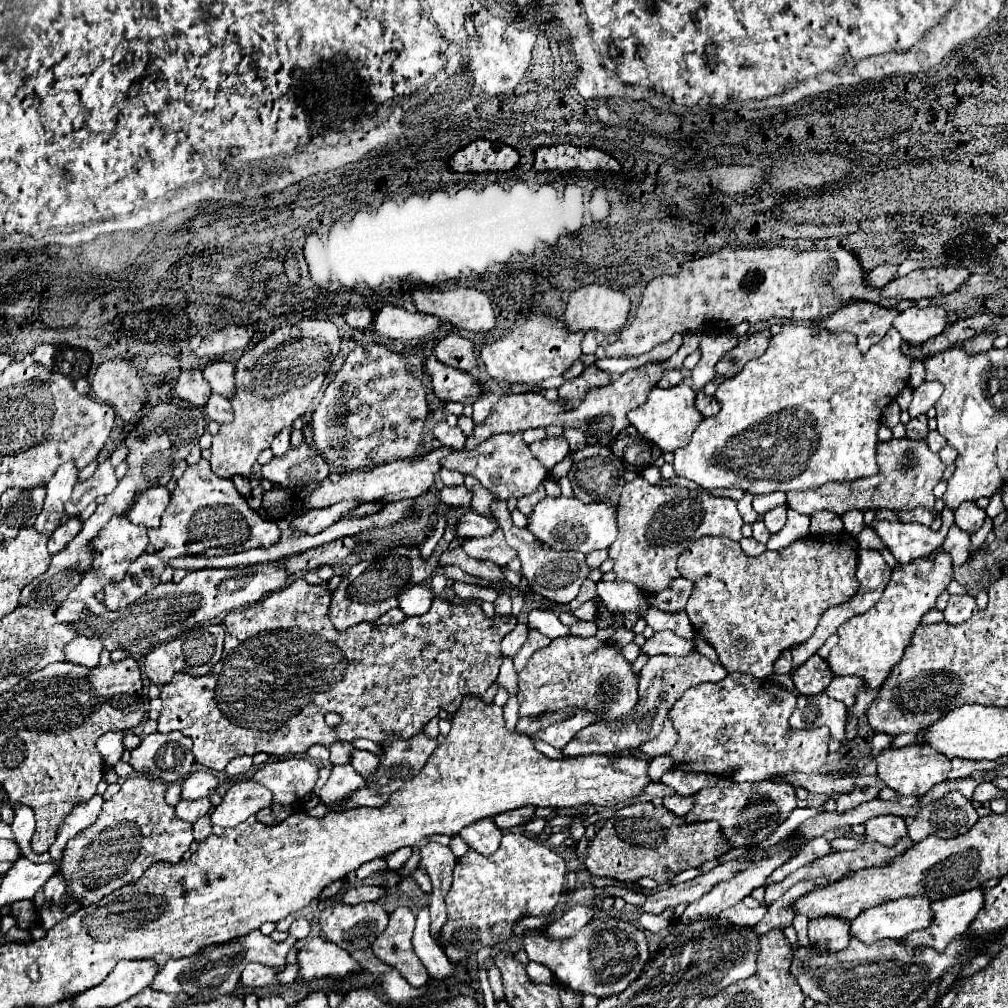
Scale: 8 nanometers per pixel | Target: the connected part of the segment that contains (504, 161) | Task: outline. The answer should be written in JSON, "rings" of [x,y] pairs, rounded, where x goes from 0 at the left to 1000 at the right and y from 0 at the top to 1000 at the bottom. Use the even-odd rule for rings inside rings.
{"rings":[[[473,138],[465,142],[461,148],[449,154],[449,170],[455,172],[481,172],[481,170],[505,170],[517,162],[517,154],[511,148],[505,148],[505,144],[487,142]]]}

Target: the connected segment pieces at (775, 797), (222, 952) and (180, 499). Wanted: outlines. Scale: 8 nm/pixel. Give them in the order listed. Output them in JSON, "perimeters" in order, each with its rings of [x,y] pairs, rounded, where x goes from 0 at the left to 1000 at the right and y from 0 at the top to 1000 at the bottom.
{"perimeters":[[[[755,775],[755,777],[729,777],[727,781],[701,781],[689,787],[691,795],[684,809],[678,813],[682,816],[703,816],[711,814],[715,818],[715,826],[723,830],[725,840],[747,842],[753,840],[759,832],[763,832],[769,822],[783,811],[783,807],[791,801],[789,783],[783,777]]],[[[249,924],[247,928],[229,932],[227,936],[221,936],[221,938],[207,938],[201,943],[193,945],[191,949],[166,953],[162,963],[156,965],[150,981],[164,983],[164,985],[188,985],[188,987],[203,987],[203,989],[207,989],[209,985],[201,985],[201,983],[205,983],[205,981],[225,981],[225,979],[231,981],[235,977],[239,957],[243,957],[247,953],[267,957],[267,959],[275,961],[275,963],[281,963],[283,955],[285,955],[287,939],[289,939],[289,932],[275,936],[269,930],[261,928],[259,924]]],[[[199,455],[195,461],[186,463],[182,473],[176,477],[174,487],[170,489],[170,499],[166,501],[158,525],[148,525],[148,539],[152,541],[152,549],[158,555],[170,555],[188,547],[189,539],[197,539],[209,533],[227,531],[227,549],[245,547],[249,543],[271,543],[279,527],[271,517],[263,517],[257,509],[247,505],[245,497],[237,491],[229,475],[217,475],[211,471],[207,457]]]]}

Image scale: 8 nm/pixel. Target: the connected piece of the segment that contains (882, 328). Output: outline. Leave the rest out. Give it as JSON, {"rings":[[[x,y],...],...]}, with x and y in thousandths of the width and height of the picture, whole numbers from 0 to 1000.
{"rings":[[[854,299],[842,305],[834,305],[822,314],[818,314],[809,326],[820,326],[822,330],[846,330],[850,334],[850,346],[858,350],[866,340],[882,328],[886,316],[892,309],[876,307],[866,301]]]}

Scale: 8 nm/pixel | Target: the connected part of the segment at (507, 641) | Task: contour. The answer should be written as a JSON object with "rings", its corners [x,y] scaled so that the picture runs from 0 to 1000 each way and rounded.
{"rings":[[[515,616],[513,618],[513,622],[499,634],[499,638],[497,638],[497,648],[499,648],[499,652],[507,652],[507,654],[511,654],[511,650],[515,648],[515,644],[521,640],[521,636],[523,636],[523,628],[525,628],[525,624],[523,624],[523,620],[519,618],[519,616]]]}

